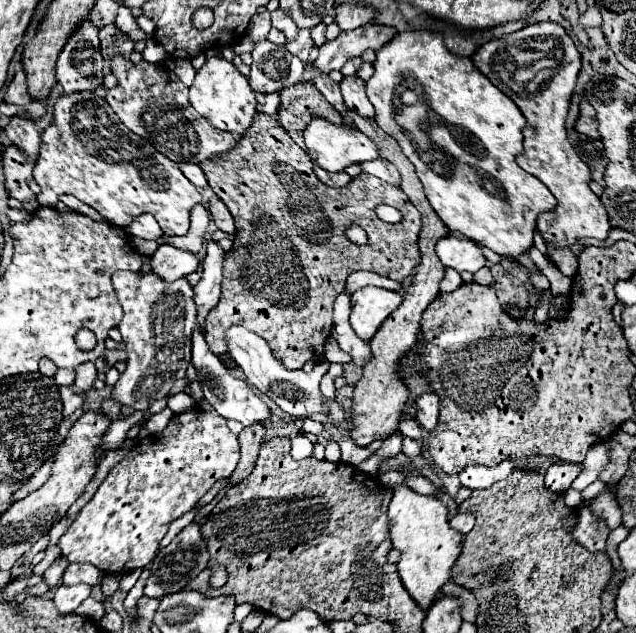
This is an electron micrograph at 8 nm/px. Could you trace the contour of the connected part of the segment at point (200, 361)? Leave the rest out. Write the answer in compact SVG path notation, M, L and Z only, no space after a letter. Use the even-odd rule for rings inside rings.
M196 327L194 335L192 335L192 363L198 369L198 381L202 383L204 399L214 407L214 411L220 417L236 419L242 425L254 425L254 423L260 423L270 417L270 409L262 401L262 397L258 397L258 393L254 393L254 389L246 381L232 377L226 371L226 367L222 365L222 361L208 349L208 345L200 333L200 327Z

